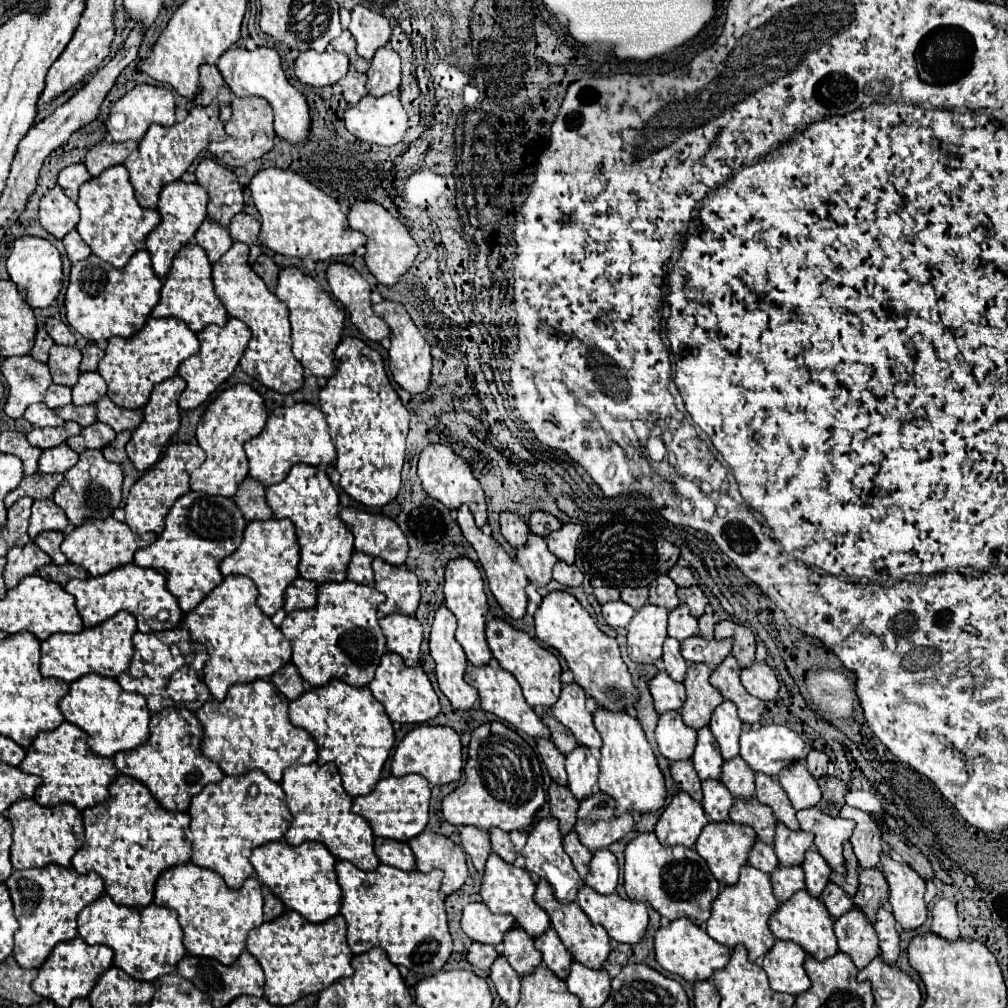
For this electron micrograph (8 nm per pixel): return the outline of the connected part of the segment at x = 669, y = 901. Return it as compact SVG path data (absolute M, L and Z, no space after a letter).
M643 832L625 846L625 892L631 900L647 900L663 918L689 918L701 926L711 912L711 900L719 892L719 882L713 878L707 862L687 846L663 846L653 832Z

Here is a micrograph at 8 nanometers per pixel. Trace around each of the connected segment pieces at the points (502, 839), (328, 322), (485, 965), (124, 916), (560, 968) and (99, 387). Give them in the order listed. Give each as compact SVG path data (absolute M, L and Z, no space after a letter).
M489 830L489 834L491 834L493 852L499 854L503 860L513 862L515 860L515 848L513 848L513 844L509 840L509 834L501 832L501 830Z
M287 266L279 272L279 282L275 290L277 298L289 306L291 312L291 338L293 338L293 356L301 362L303 368L311 370L315 376L333 376L335 374L335 346L341 340L345 312L331 300L331 296L315 282L309 274L295 266Z
M473 942L471 948L469 948L469 952L467 952L467 960L469 960L475 968L479 968L479 970L489 970L491 964L493 964L493 960L495 960L497 956L499 956L499 954L497 954L497 950L495 950L493 946L489 946L489 944L479 944L479 942Z
M103 894L97 902L91 902L81 910L77 924L79 936L87 944L105 944L113 948L113 964L137 980L151 982L163 974L171 974L175 972L177 962L185 956L183 930L177 922L177 914L165 910L165 906L149 904L145 908L131 908L115 904L109 894Z
M553 928L545 930L537 940L535 940L535 948L541 950L543 954L543 964L553 970L559 978L565 978L569 974L569 966L573 956L569 954L569 950L565 950L563 942L557 938L557 932Z
M83 372L79 382L73 386L73 404L95 404L101 396L105 396L107 386L99 372Z

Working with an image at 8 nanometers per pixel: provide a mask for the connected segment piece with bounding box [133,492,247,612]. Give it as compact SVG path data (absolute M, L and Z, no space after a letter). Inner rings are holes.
M189 492L181 496L165 518L165 530L147 548L137 550L135 564L143 568L153 568L165 576L169 592L179 600L183 612L193 610L215 586L221 584L223 574L219 572L219 562L237 550L243 540L245 518L237 504L225 496L209 496L201 492ZM197 502L197 532L193 524L193 508Z

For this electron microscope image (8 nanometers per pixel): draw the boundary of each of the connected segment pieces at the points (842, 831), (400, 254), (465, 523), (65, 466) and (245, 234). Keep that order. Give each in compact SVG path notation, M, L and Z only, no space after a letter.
M817 806L805 808L797 812L797 820L801 824L801 830L813 832L815 836L815 846L819 854L829 862L829 866L835 872L845 872L843 868L843 842L849 840L855 822L853 820L843 820L843 818L833 818L821 812Z
M357 200L349 208L347 218L349 218L351 228L361 230L367 236L363 258L365 258L367 268L373 272L373 276L385 286L393 286L395 282L399 282L399 276L413 264L417 256L417 244L409 236L409 230L397 218L393 218L381 204L373 200Z
M459 506L457 510L457 522L461 526L461 532L465 536L465 540L475 548L477 556L479 556L479 562L485 570L485 576L487 576L487 582L489 582L489 590L493 592L493 596L497 598L499 606L511 616L511 618L521 618L525 614L525 608L527 608L527 594L525 594L525 584L527 584L527 578L525 578L525 572L521 570L521 566L517 566L517 560L513 560L505 548L493 538L493 536L485 536L481 532L481 528L473 522L473 514L469 514L469 508L467 506Z
M67 444L53 446L53 450L45 450L39 458L39 472L67 472L69 468L75 466L79 460L79 454L73 452Z
M239 212L231 224L229 224L229 232L231 232L231 238L233 240L239 240L239 242L245 242L249 248L251 248L251 254L249 254L249 262L253 264L255 258L261 254L261 244L257 240L257 234L259 234L259 220L245 214L245 212Z

